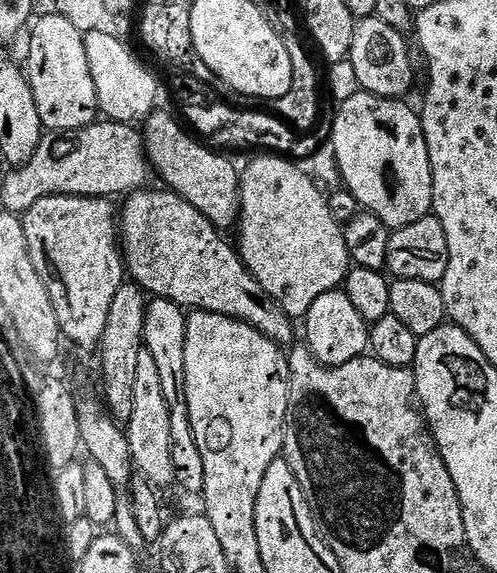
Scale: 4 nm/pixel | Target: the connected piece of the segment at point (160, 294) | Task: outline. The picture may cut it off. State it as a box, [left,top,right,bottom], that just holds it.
[117,190,292,345]

